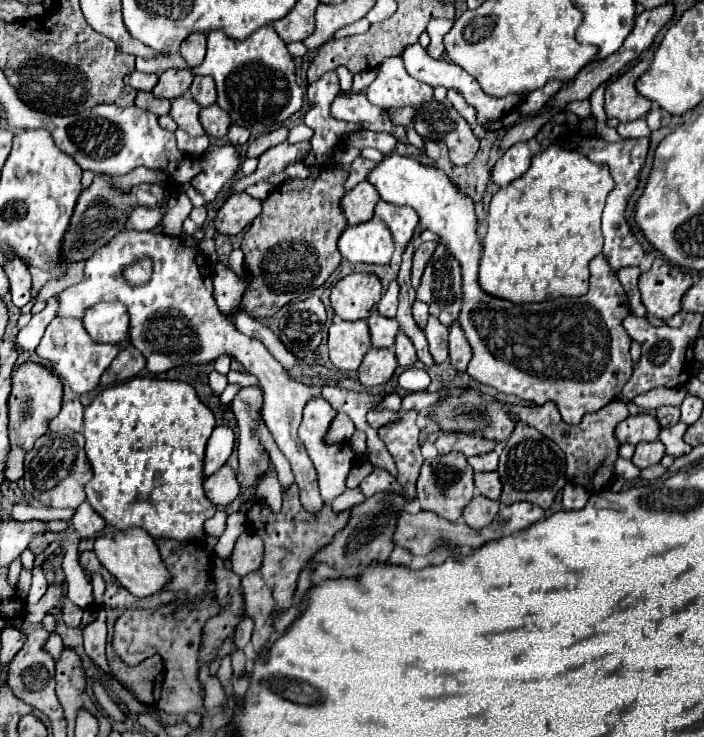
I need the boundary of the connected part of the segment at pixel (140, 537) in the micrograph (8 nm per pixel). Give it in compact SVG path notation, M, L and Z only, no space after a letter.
M133 527L129 531L115 531L115 533L105 533L95 539L95 555L99 557L101 565L113 573L117 581L135 597L149 597L159 593L167 583L169 583L169 571L159 555L159 549L155 541L149 537L139 527Z

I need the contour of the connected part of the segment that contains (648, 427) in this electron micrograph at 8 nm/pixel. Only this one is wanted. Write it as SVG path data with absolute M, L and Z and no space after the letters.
M637 415L637 417L627 417L619 427L617 427L617 439L619 443L631 443L637 445L641 441L655 441L661 433L661 425L657 417L653 415Z

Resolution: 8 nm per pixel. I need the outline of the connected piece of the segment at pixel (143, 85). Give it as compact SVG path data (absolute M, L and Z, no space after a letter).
M133 71L129 77L125 77L125 83L131 85L133 89L137 91L151 91L155 85L157 85L157 75L147 75L147 73L141 73L141 71Z

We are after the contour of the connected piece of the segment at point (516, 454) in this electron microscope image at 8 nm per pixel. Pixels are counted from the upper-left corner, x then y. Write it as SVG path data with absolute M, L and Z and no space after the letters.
M519 421L515 425L515 431L511 433L509 441L503 447L503 453L499 457L499 475L503 483L503 493L499 497L501 505L513 505L519 501L529 501L539 505L541 509L549 509L555 501L555 495L563 489L567 483L565 479L565 455L561 449L541 435L537 429L529 427L527 423Z

